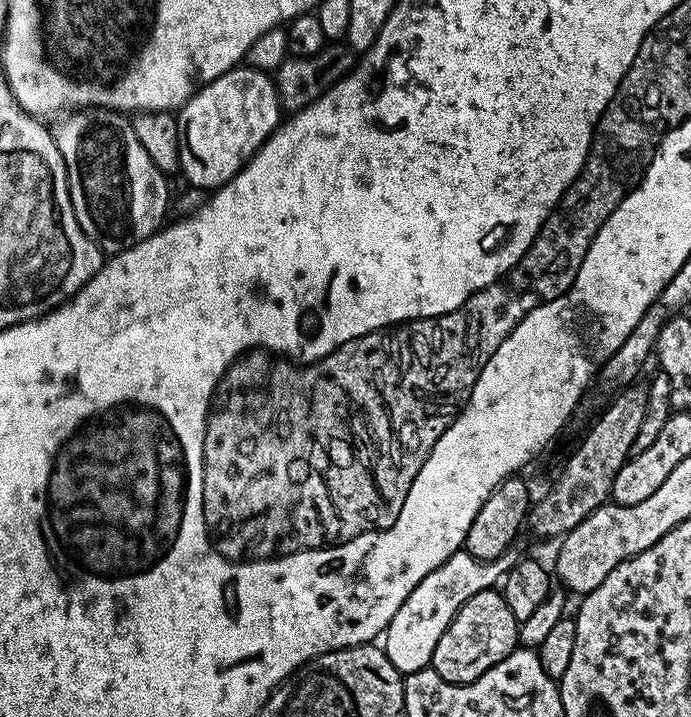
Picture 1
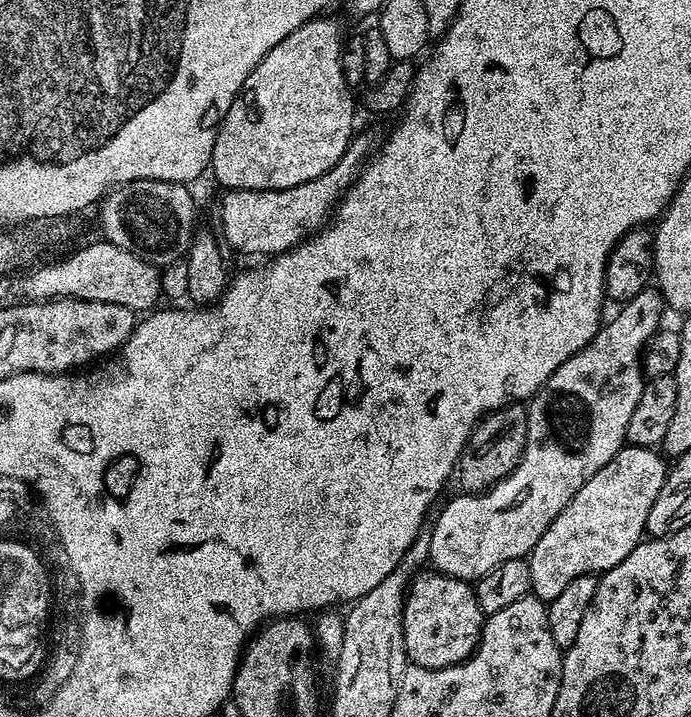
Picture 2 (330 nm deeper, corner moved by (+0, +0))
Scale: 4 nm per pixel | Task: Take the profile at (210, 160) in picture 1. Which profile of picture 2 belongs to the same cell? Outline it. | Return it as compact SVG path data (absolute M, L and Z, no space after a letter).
M324 19L307 20L305 24L298 26L298 30L294 30L294 34L282 38L282 42L278 42L278 46L274 46L274 50L270 50L270 54L266 54L266 58L262 58L262 62L258 62L258 66L254 66L250 78L246 78L243 90L234 98L230 110L224 116L224 121L221 122L216 130L216 141L212 151L210 172L211 175L216 175L217 182L222 186L221 189L286 190L294 186L302 186L306 182L326 174L326 170L330 170L336 165L342 158L344 151L348 149L348 144L352 141L354 135L352 127L356 124L356 104L352 101L353 89L346 82L346 78L342 74L340 58L344 49L344 40L342 35L340 36L340 30L335 22Z

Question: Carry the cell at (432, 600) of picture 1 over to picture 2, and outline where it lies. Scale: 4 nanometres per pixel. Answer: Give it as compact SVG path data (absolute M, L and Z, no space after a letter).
M655 287L642 289L634 298L623 301L619 305L620 313L612 321L605 323L578 354L566 358L554 374L540 387L532 397L528 409L528 437L520 464L510 475L502 478L494 487L479 494L459 494L433 521L433 534L430 543L430 564L439 575L453 576L459 580L475 582L494 566L507 560L522 560L531 553L532 548L546 534L546 526L562 514L562 510L582 490L582 486L614 454L625 447L626 426L630 426L630 418L634 414L634 406L638 406L638 398L642 398L642 390L646 383L646 373L642 367L645 347L655 332L661 331L660 319L666 313L664 297Z

